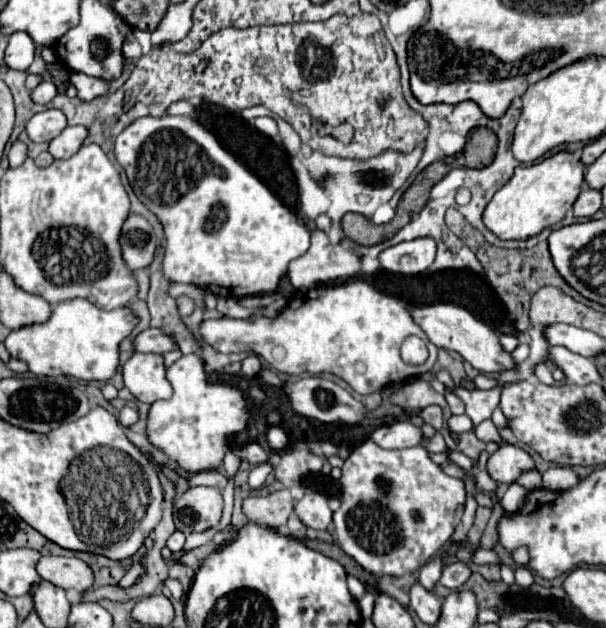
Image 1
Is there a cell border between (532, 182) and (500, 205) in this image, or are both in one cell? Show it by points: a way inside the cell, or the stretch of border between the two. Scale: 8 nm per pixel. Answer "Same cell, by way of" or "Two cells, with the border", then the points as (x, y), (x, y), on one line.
Same cell, by way of (514, 188)

